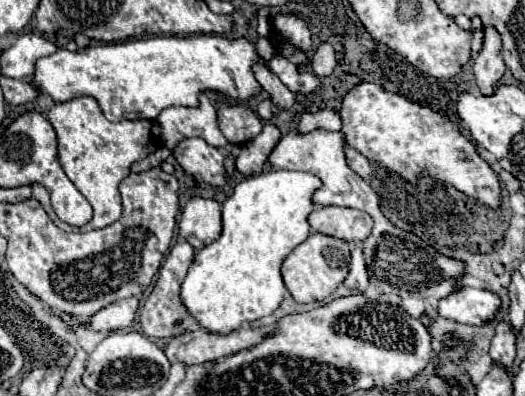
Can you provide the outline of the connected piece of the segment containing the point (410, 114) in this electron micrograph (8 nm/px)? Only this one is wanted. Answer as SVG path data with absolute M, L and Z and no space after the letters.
M361 81L355 87L347 91L343 97L341 109L339 109L341 121L343 121L343 133L347 139L347 145L351 145L355 151L363 153L369 161L375 161L379 167L385 167L405 181L419 181L419 177L429 175L437 181L447 181L467 197L479 201L481 205L487 205L491 209L497 209L501 205L501 181L499 175L491 169L491 165L479 155L479 143L473 139L467 139L459 125L453 123L447 115L433 111L429 105L419 105L415 101L407 101L401 93L391 93L383 89L379 83L367 83Z

